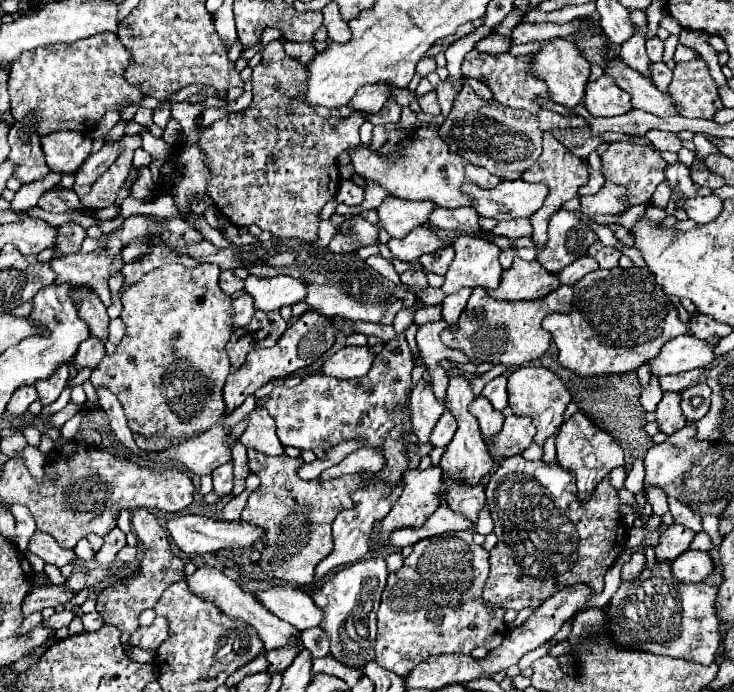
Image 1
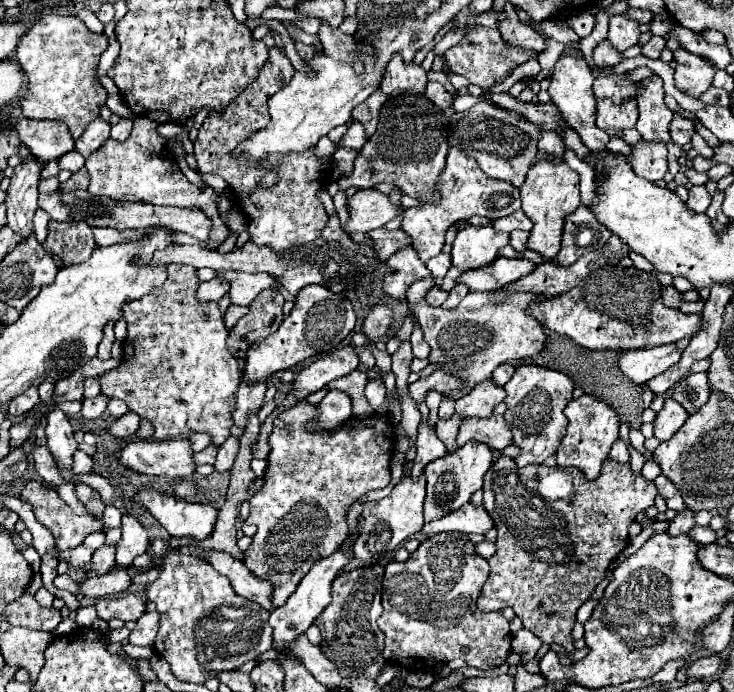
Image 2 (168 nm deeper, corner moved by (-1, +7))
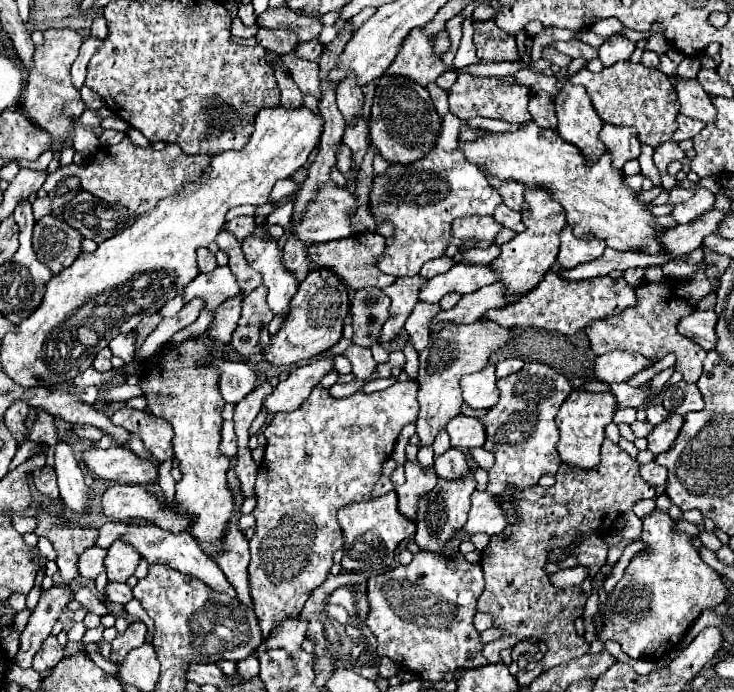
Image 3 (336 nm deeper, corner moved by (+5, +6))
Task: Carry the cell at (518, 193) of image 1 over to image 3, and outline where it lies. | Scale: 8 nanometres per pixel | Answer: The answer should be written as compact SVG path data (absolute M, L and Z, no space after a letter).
M454 113L444 115L442 135L436 147L414 165L390 165L384 175L374 177L370 191L370 209L378 219L390 219L394 223L394 239L388 239L386 251L378 261L382 273L394 277L412 277L418 275L420 267L444 255L449 246L450 225L458 217L472 215L492 215L494 209L502 203L502 197L486 181L480 167L466 159L458 147L458 133L462 121Z

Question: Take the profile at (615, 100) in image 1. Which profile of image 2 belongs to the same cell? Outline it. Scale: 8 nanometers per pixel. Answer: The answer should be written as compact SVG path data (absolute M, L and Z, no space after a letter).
M598 100L596 124L610 136L622 136L622 130L634 128L638 120L636 100L628 100L622 106L614 106L610 100Z

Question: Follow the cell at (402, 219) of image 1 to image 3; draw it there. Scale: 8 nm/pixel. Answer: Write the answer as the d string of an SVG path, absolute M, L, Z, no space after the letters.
M332 181L320 185L318 197L308 205L296 235L306 243L326 243L352 235L356 197L348 189L338 189Z

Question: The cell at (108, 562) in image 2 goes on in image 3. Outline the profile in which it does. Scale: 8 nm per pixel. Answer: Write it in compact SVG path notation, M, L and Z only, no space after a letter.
M52 587L42 593L26 629L20 635L20 651L14 657L14 663L22 669L32 667L32 657L40 649L42 641L52 633L52 627L56 619L60 617L64 605L72 601L72 589L70 587Z

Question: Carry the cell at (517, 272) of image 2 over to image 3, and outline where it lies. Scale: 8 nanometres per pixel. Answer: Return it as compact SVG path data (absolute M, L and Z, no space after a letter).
M462 263L462 265L454 265L448 273L430 279L428 285L422 287L418 299L428 303L438 303L444 293L456 291L460 295L466 295L482 289L484 285L492 285L496 281L500 281L500 273L492 265Z

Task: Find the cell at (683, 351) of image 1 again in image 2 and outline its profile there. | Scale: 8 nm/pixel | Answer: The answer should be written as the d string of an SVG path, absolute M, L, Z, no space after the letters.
M662 344L654 348L638 348L634 352L622 352L618 356L618 368L634 382L644 384L660 372L668 370L680 360L676 344Z

